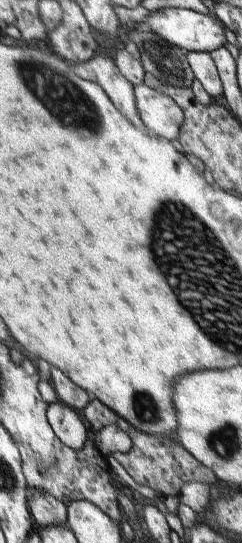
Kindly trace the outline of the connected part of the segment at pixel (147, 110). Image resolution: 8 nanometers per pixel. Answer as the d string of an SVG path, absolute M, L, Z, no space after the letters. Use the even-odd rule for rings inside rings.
M145 83L133 85L133 89L136 106L146 130L169 141L178 139L183 109L176 101Z

